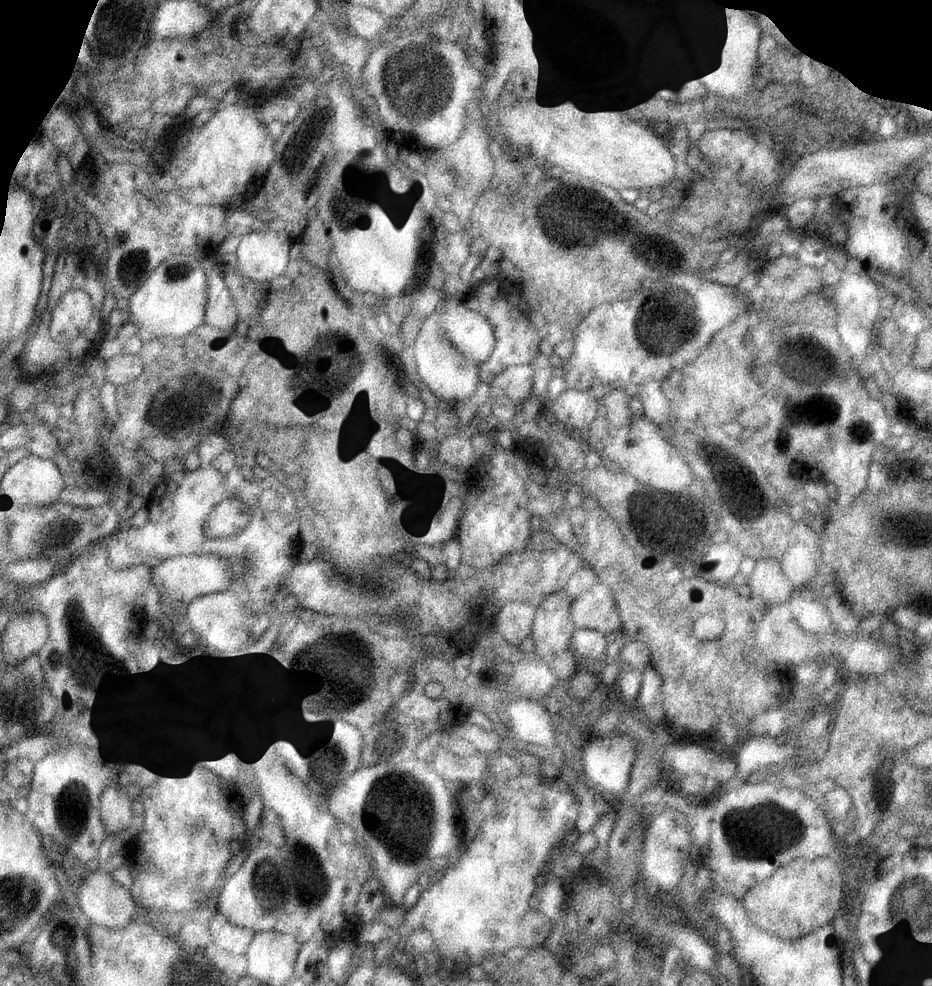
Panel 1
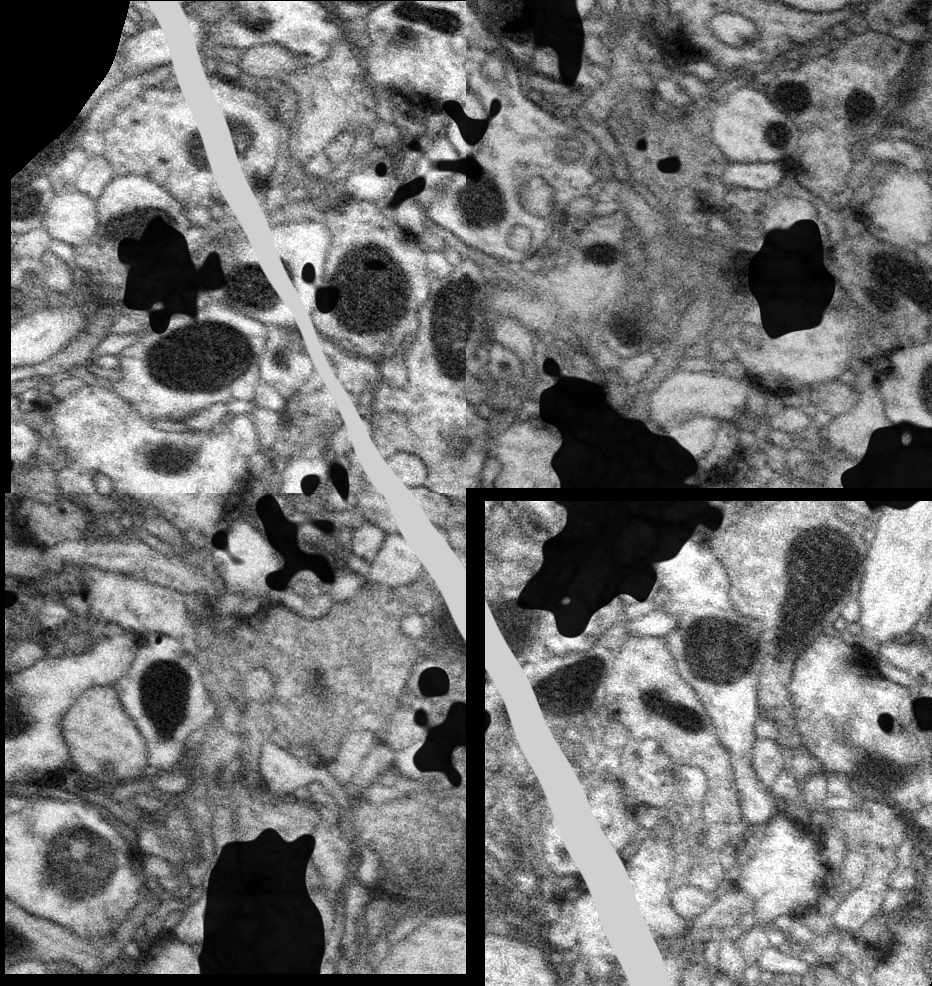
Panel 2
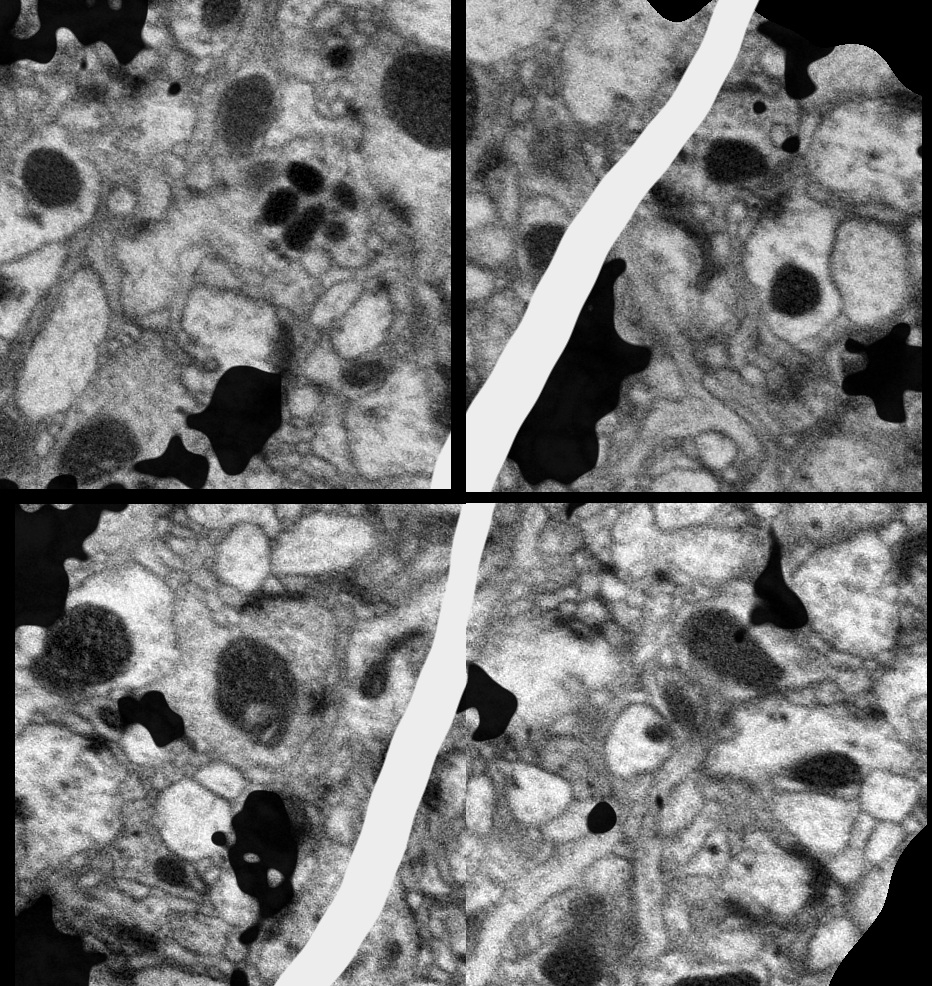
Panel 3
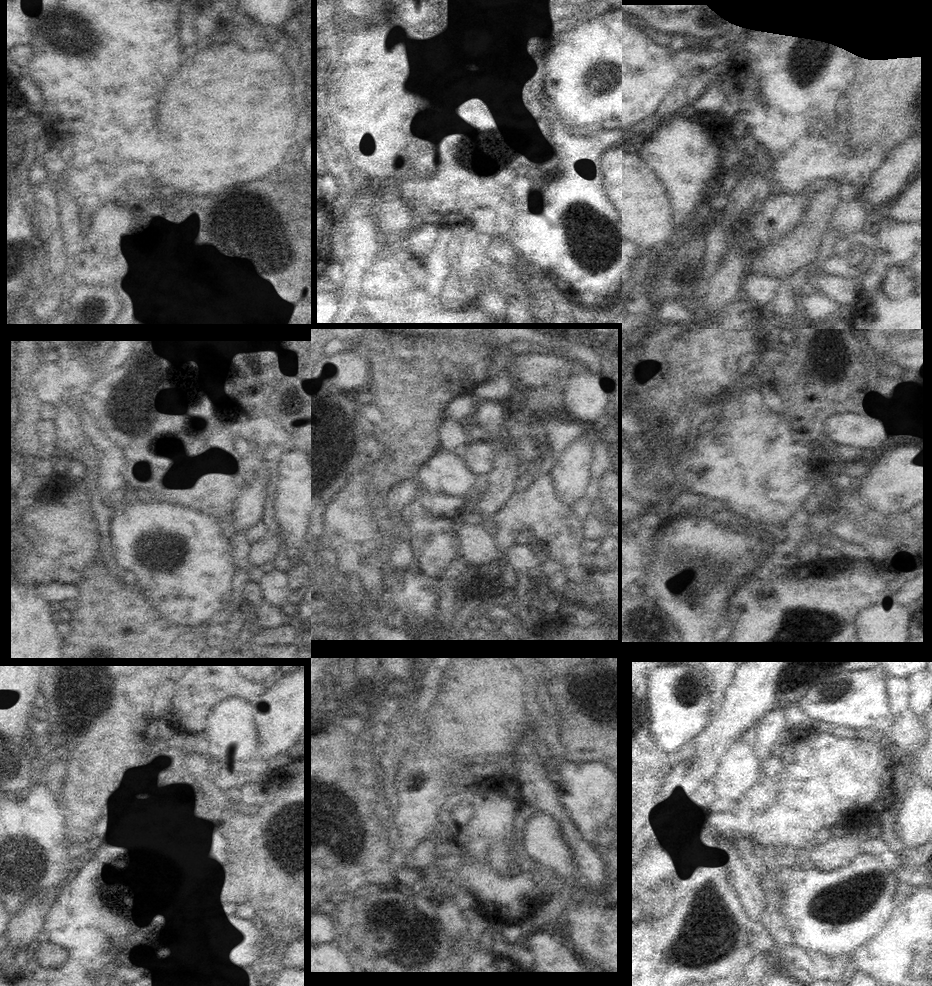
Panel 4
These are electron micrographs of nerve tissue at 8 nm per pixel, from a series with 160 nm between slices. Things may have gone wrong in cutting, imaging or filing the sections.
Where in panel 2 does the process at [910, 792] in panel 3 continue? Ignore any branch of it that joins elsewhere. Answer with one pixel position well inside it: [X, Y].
[71, 217]

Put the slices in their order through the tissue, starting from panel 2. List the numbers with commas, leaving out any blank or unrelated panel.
2, 1, 4, 3

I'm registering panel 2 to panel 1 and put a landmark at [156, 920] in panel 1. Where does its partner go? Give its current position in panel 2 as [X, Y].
[111, 108]

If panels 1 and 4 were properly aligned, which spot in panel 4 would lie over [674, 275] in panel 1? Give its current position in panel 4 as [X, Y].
[112, 559]

